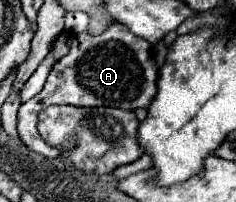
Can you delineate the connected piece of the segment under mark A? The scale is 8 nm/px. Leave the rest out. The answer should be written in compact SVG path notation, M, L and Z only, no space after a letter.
M121 22L109 24L103 34L69 34L67 36L69 52L61 56L47 78L43 90L33 96L33 100L23 103L17 114L17 131L21 140L33 148L33 152L45 158L57 158L63 150L75 146L75 138L67 140L61 147L51 148L37 134L37 114L51 104L71 104L71 106L115 106L123 110L147 108L157 92L157 62L151 50L151 44L137 38Z

